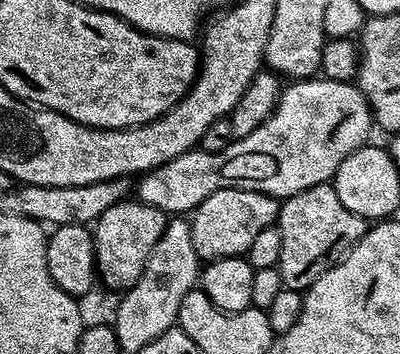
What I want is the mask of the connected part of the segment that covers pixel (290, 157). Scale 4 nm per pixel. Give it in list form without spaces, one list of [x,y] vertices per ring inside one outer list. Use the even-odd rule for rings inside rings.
[[[319,75],[314,79],[295,79],[290,82],[291,85],[282,90],[279,94],[279,102],[276,103],[274,111],[269,115],[269,119],[260,121],[259,125],[253,131],[249,131],[249,135],[240,137],[232,141],[231,145],[226,146],[223,150],[216,153],[206,153],[200,147],[191,149],[188,153],[177,155],[177,159],[169,159],[169,163],[158,165],[156,169],[149,170],[148,173],[142,174],[138,178],[137,184],[134,186],[134,196],[149,207],[157,207],[168,215],[187,215],[205,199],[209,199],[209,195],[213,195],[213,191],[221,191],[222,189],[244,189],[245,191],[257,191],[264,193],[276,199],[286,199],[297,195],[301,191],[305,191],[309,187],[317,187],[318,185],[328,184],[334,178],[337,167],[341,167],[341,163],[349,155],[353,155],[353,151],[357,151],[360,147],[368,144],[372,140],[371,127],[373,128],[373,112],[366,95],[359,89],[358,84],[349,81],[331,81],[325,76]]]

